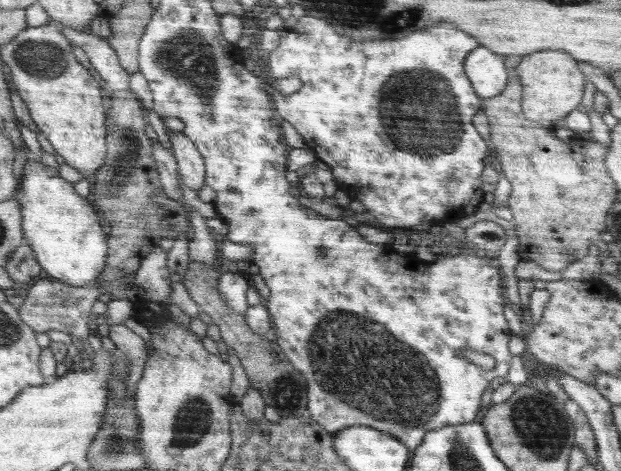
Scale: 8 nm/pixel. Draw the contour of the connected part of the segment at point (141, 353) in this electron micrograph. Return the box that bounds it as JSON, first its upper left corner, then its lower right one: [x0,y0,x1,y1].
[105,324,148,394]

